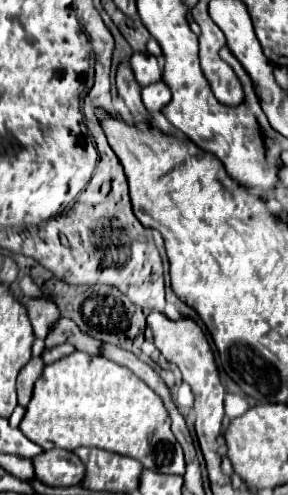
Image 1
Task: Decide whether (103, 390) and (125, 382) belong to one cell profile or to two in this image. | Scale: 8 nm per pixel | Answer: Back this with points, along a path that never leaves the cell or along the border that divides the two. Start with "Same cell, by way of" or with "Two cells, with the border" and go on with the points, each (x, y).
Same cell, by way of (112, 379)

